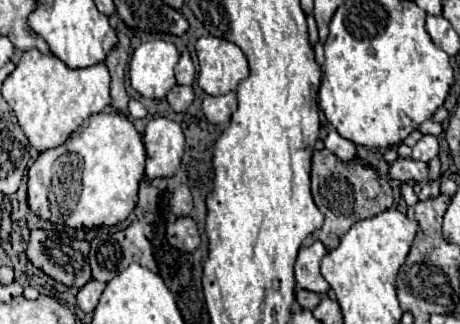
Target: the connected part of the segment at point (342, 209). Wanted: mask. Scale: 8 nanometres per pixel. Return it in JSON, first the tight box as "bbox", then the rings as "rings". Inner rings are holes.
{"bbox":[311,149,393,249],"rings":[[[321,149],[313,153],[313,169],[311,169],[311,191],[315,205],[325,217],[323,227],[313,233],[327,249],[335,249],[343,237],[343,233],[357,223],[359,219],[375,217],[377,213],[389,209],[393,205],[393,189],[385,177],[377,173],[373,165],[363,165],[357,159],[341,161],[329,149]],[[355,191],[357,191],[357,207],[355,207]]]}

